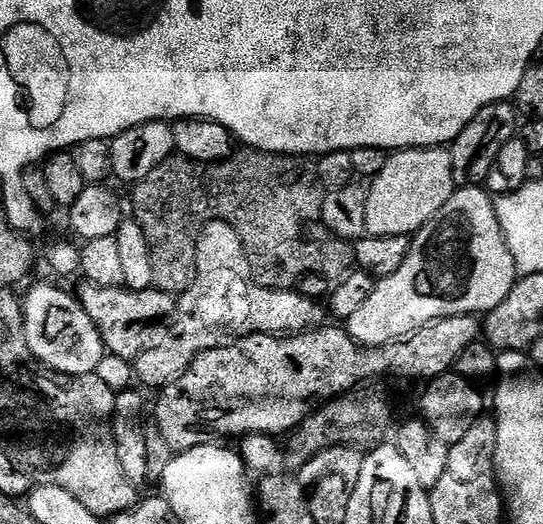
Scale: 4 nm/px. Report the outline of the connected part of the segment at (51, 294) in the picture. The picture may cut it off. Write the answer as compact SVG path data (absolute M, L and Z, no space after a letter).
M34 286L26 298L24 294L22 323L30 351L57 374L93 374L102 357L107 357L106 345L88 312L73 293L65 294L58 286Z

